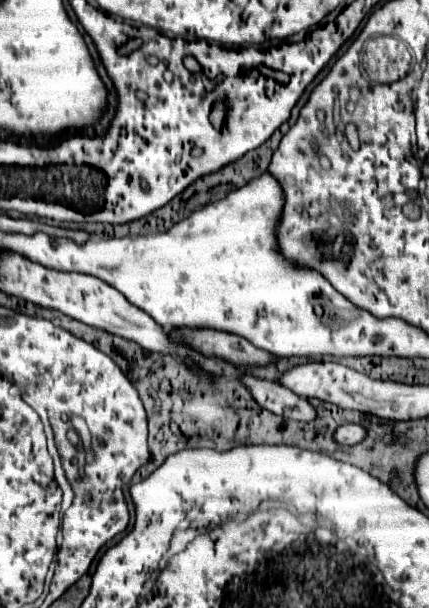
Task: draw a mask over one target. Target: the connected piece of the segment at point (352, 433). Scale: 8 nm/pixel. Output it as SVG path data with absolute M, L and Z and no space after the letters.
M343 424L335 432L335 440L345 446L359 444L359 442L363 442L363 438L365 438L365 426L357 426L357 424Z

